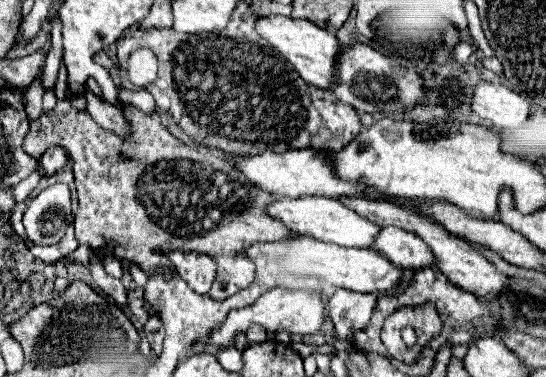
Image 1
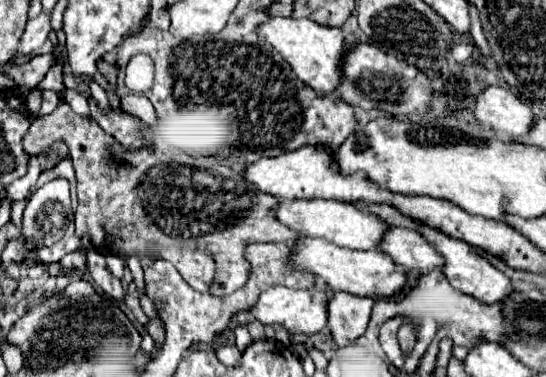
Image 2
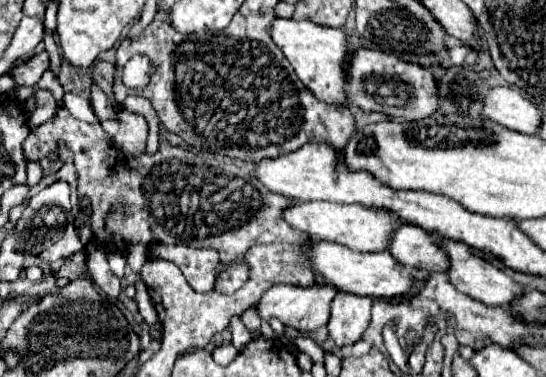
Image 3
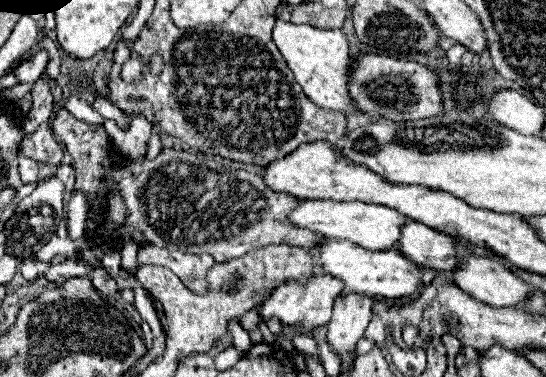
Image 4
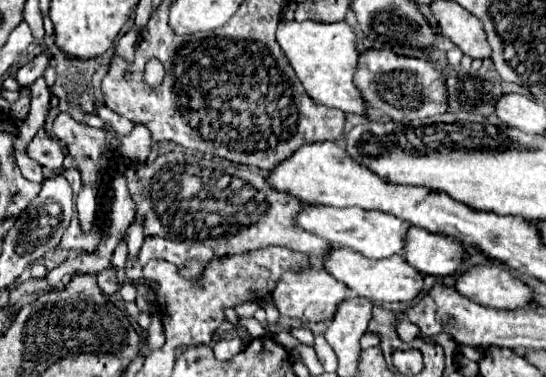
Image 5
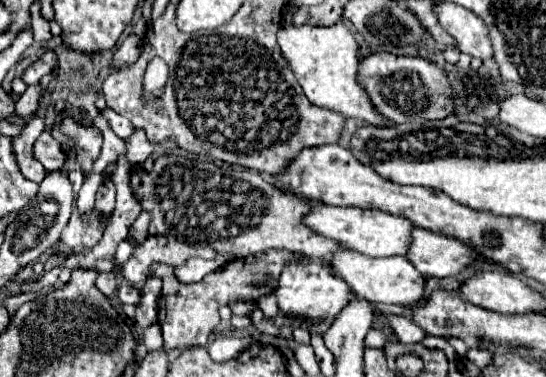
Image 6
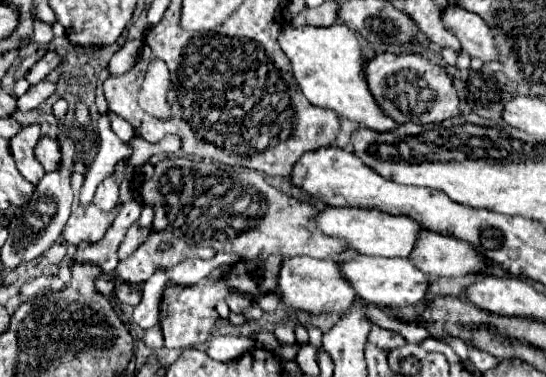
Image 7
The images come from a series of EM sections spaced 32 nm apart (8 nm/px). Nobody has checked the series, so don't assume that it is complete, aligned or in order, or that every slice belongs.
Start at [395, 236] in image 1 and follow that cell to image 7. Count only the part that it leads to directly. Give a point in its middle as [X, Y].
[440, 256]

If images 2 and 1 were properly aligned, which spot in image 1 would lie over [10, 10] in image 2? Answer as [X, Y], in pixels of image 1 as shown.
[4, 7]

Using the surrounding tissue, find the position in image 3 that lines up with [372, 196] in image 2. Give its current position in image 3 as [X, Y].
[373, 197]

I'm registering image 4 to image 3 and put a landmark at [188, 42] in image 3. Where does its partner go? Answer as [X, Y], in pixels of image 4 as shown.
[186, 36]

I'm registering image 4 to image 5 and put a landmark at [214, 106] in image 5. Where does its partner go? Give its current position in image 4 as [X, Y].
[214, 102]

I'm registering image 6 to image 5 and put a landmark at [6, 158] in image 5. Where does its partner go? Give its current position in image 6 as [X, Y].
[9, 158]

